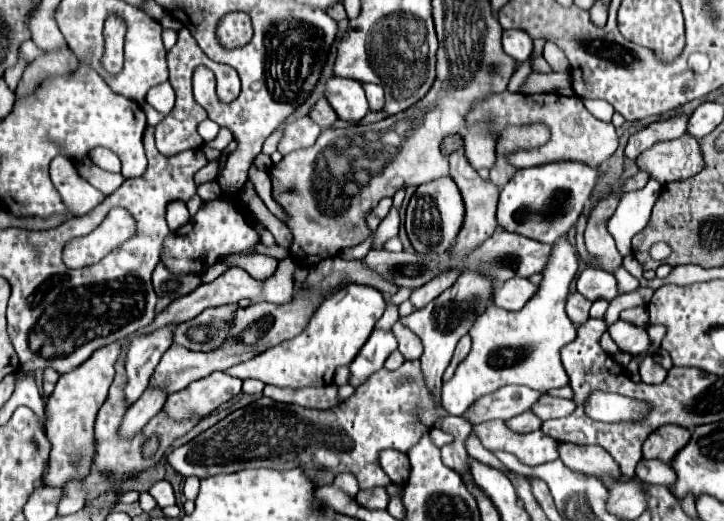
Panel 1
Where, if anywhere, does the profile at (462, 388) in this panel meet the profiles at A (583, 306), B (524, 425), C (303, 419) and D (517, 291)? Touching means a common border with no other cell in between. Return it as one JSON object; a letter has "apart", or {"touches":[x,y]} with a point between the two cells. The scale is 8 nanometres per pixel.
{"A":{"touches":[566,311]},"B":"apart","C":{"touches":[444,407]},"D":{"touches":[519,308]}}

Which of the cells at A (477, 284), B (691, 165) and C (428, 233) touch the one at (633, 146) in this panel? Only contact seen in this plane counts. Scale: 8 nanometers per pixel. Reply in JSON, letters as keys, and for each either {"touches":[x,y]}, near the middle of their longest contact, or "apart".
{"A":"apart","B":{"touches":[658,142]},"C":"apart"}

